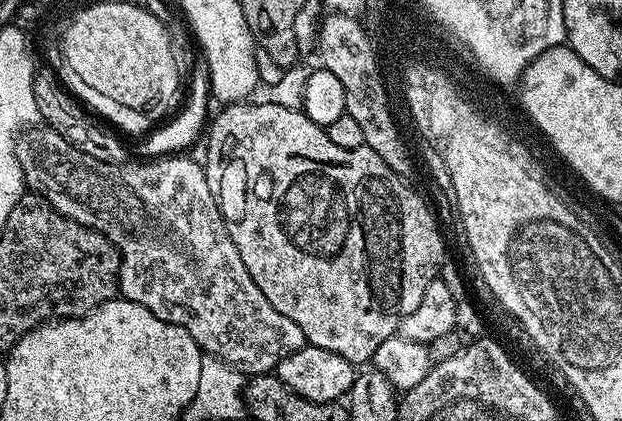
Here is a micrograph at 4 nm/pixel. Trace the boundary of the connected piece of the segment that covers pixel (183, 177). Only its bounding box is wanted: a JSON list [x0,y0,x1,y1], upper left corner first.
[17,129,307,376]

